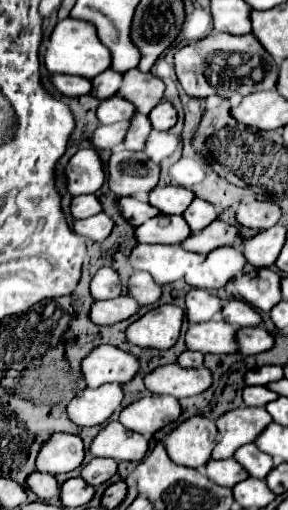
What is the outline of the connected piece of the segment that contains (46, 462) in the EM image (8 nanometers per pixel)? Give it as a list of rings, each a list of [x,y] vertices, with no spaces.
[[[54,433],[54,437],[42,443],[42,449],[36,457],[36,469],[52,475],[68,473],[80,467],[84,459],[84,445],[78,435],[72,433]]]

